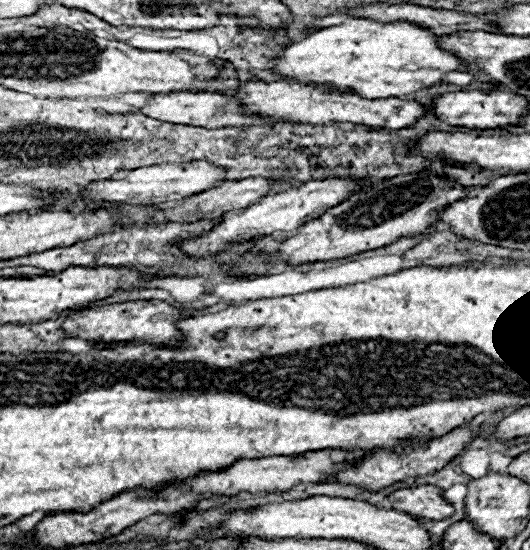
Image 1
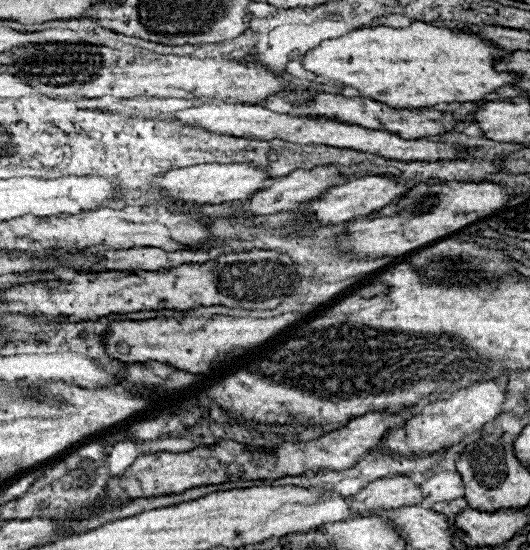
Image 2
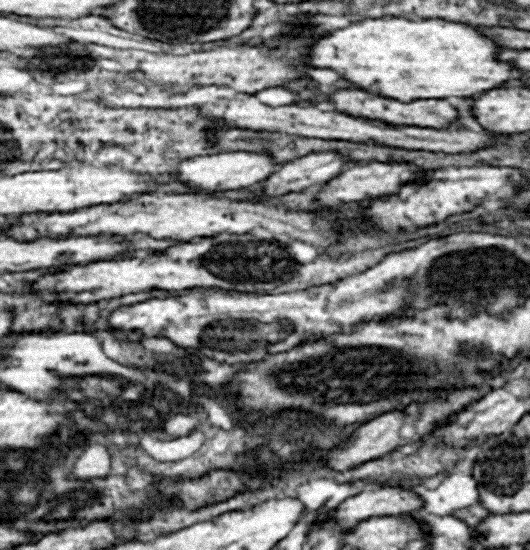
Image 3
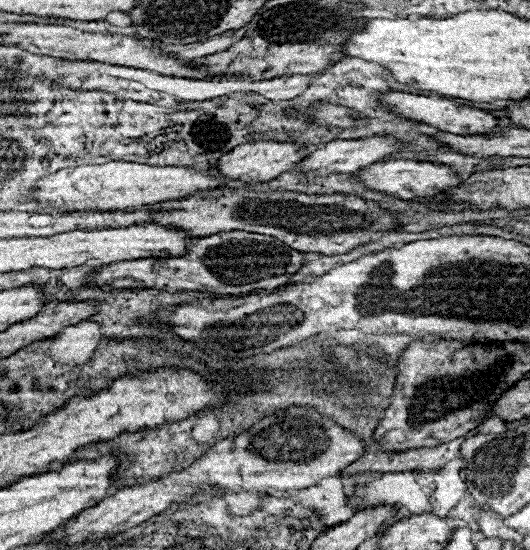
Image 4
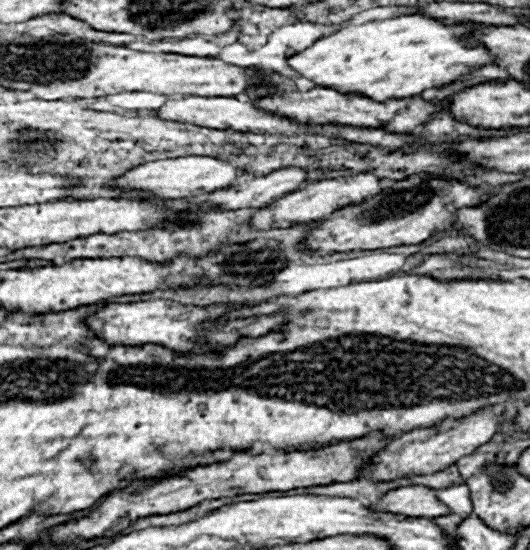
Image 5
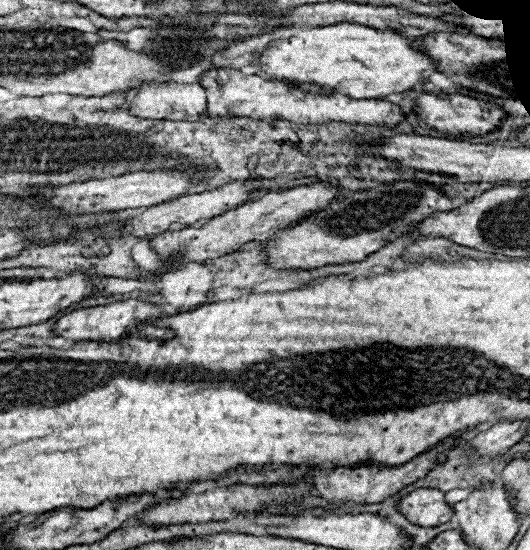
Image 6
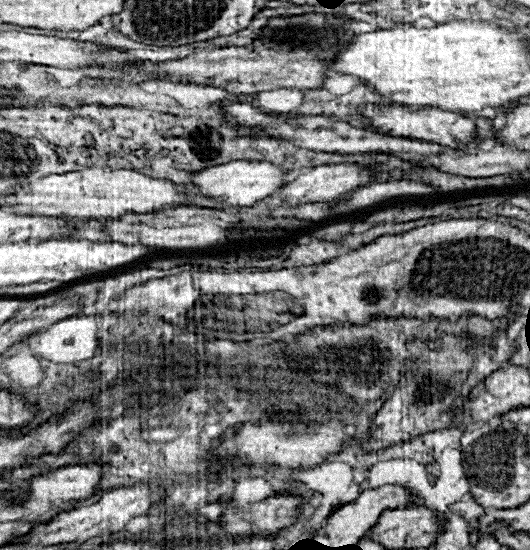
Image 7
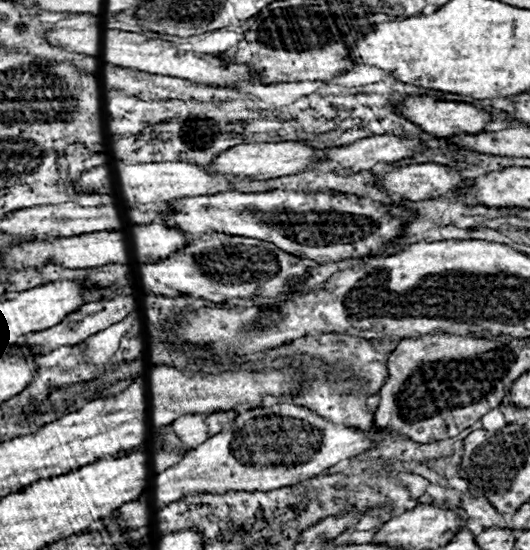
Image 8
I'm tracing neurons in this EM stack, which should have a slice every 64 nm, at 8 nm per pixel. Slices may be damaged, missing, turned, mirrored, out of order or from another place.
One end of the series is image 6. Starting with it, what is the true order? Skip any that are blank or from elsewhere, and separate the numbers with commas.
6, 1, 5, 2, 3, 7, 4, 8

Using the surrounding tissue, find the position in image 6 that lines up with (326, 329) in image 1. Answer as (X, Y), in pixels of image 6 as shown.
(331, 331)

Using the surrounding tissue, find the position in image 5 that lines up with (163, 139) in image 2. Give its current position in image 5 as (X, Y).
(156, 130)

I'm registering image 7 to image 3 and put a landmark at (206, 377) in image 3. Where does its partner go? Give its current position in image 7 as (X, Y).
(195, 356)

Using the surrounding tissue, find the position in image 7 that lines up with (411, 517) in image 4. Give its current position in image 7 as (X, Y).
(416, 503)

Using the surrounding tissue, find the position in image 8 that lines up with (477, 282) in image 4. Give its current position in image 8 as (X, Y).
(466, 283)

